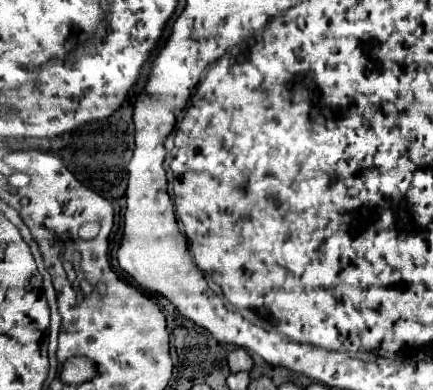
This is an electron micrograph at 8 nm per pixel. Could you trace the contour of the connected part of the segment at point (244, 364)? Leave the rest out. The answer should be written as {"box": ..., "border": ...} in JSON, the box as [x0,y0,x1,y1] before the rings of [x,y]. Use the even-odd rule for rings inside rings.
{"box":[228,349,252,373],"border":[[[234,349],[228,353],[228,365],[230,365],[230,371],[232,373],[238,373],[238,371],[250,371],[252,369],[252,357],[248,355],[248,351],[244,349]]]}

